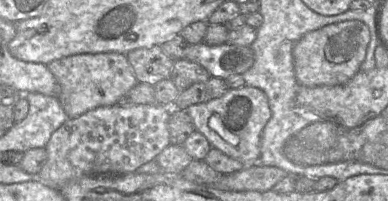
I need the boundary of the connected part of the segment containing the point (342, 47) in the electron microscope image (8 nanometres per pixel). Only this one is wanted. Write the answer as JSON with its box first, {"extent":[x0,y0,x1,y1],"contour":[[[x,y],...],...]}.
{"extent":[293,20,370,88],"contour":[[[359,20],[329,24],[306,33],[293,47],[297,81],[311,88],[346,84],[360,71],[369,42],[370,30]]]}

